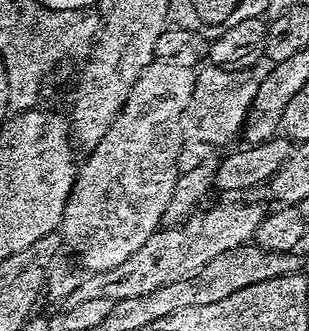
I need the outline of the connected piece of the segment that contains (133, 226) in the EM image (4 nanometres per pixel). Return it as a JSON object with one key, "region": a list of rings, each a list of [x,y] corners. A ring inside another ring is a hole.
{"region":[[[154,59],[143,71],[143,75],[139,75],[139,79],[135,79],[135,87],[131,87],[131,95],[127,95],[125,105],[121,112],[117,114],[117,118],[111,123],[107,135],[103,135],[101,142],[86,156],[89,158],[86,159],[85,165],[83,161],[83,164],[77,170],[77,181],[73,184],[73,190],[67,199],[67,207],[63,211],[59,232],[68,252],[70,249],[86,265],[86,270],[94,273],[111,271],[111,267],[115,267],[118,263],[124,263],[126,259],[131,259],[131,255],[135,255],[135,251],[139,251],[139,247],[143,247],[143,243],[147,243],[147,239],[151,239],[151,235],[162,228],[161,220],[167,211],[167,203],[171,203],[171,191],[175,191],[175,183],[177,182],[177,160],[183,142],[181,116],[187,107],[187,99],[191,99],[191,91],[195,91],[195,79],[197,78],[195,69],[185,64],[189,63],[182,63],[177,59]]]}

